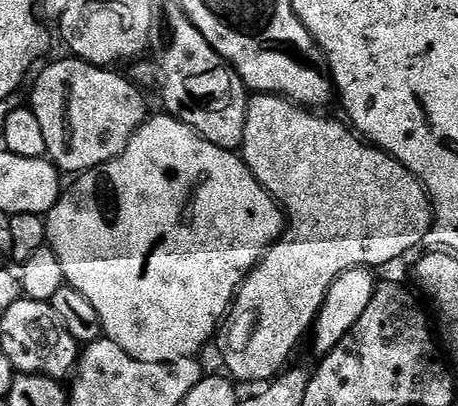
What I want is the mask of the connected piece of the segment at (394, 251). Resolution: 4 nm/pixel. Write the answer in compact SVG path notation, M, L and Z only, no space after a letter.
M261 93L253 96L248 102L242 156L245 163L248 164L249 171L258 179L258 183L262 183L264 190L280 206L286 218L286 224L278 240L266 250L264 257L258 262L256 268L249 273L248 278L240 285L240 289L232 301L232 307L228 311L226 323L221 324L218 330L220 357L224 360L225 367L228 368L226 370L227 376L236 383L241 383L240 381L271 382L289 364L287 361L291 359L292 352L296 349L296 344L303 337L305 340L309 336L312 326L316 324L316 316L326 299L326 291L330 291L334 279L338 279L338 275L342 275L342 271L367 269L369 267L377 267L376 265L388 265L391 261L396 261L399 257L406 256L411 249L418 248L420 244L423 246L428 232L432 230L434 220L432 202L428 196L428 190L425 189L420 180L401 161L394 159L388 153L383 153L375 145L357 136L343 120L340 122L335 121L332 117L319 117L316 113L319 112L302 105L296 105L284 97L276 96L275 93Z

